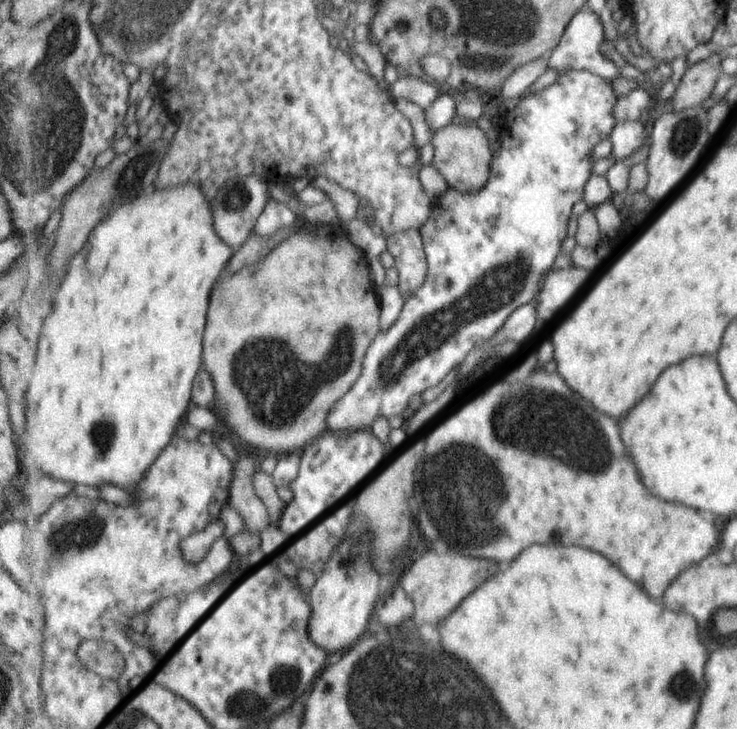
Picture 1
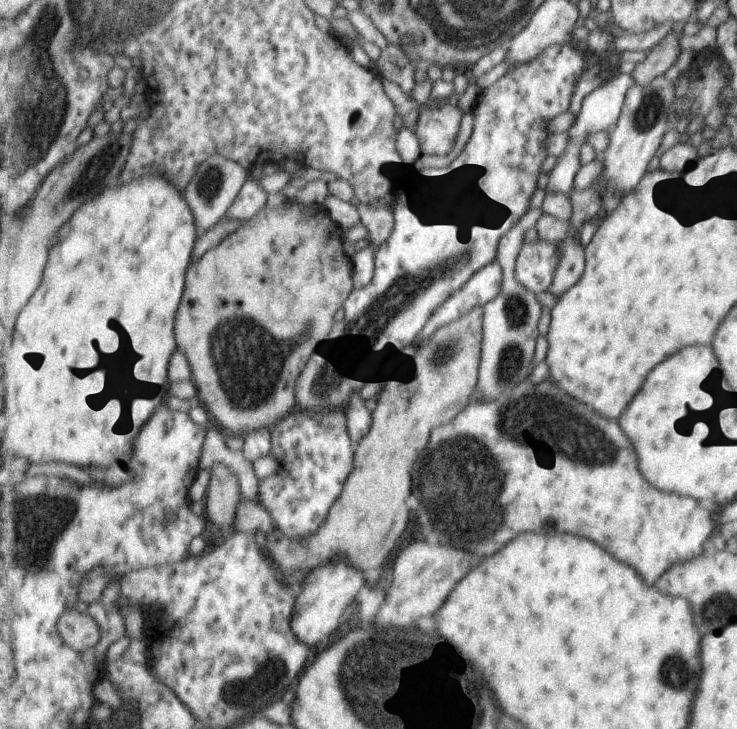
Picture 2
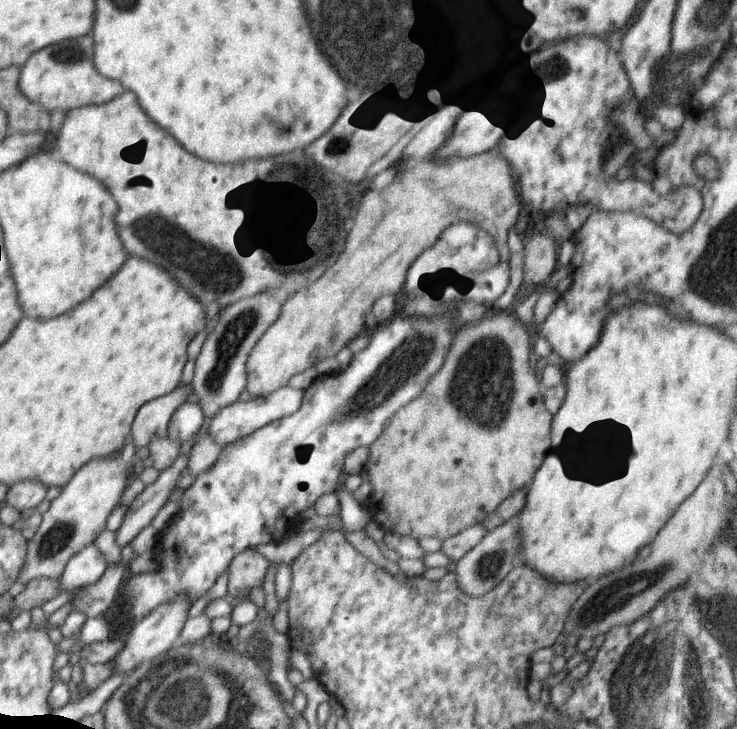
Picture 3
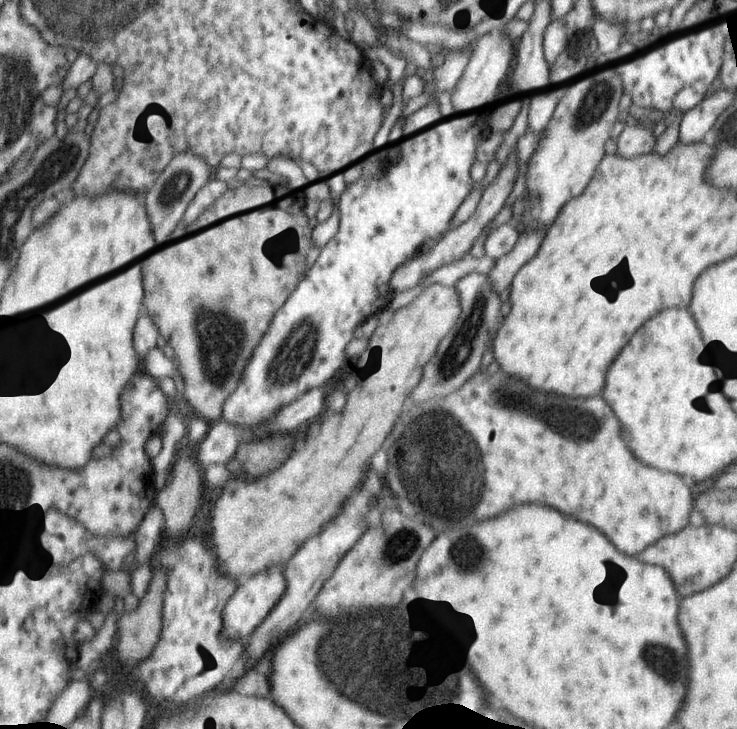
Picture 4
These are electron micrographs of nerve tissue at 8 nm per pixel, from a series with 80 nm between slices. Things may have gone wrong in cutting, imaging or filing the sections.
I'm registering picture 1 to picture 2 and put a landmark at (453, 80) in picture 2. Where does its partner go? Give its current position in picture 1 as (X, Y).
(476, 105)

